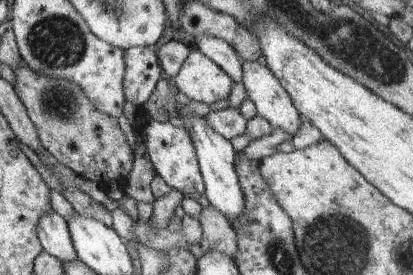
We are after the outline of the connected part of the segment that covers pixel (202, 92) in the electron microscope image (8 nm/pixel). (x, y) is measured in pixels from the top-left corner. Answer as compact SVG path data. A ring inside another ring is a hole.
M198 50L190 51L178 75L172 79L187 101L210 105L226 99L232 91L232 79L219 65Z

